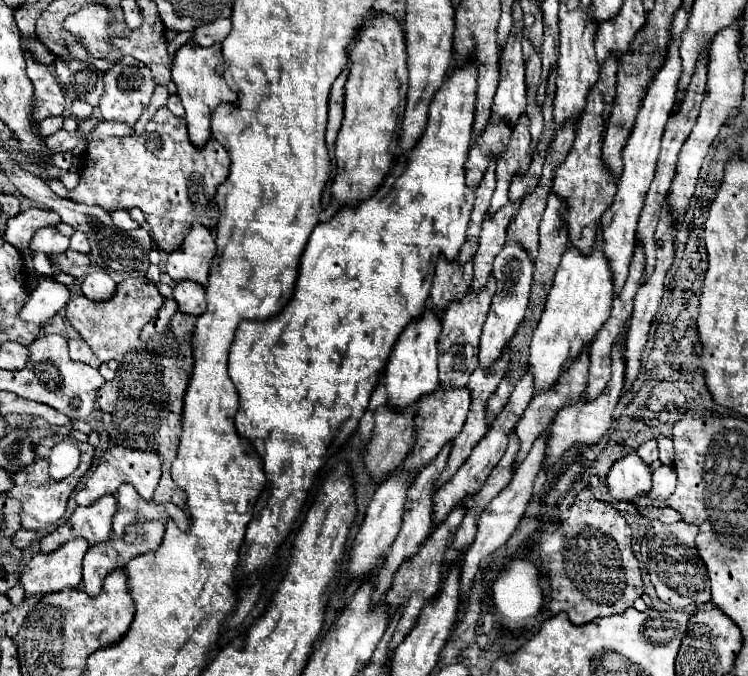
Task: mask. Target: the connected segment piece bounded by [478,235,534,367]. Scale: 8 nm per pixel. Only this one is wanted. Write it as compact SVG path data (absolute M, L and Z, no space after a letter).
M506 235L506 243L502 247L502 251L496 255L494 259L494 277L498 281L498 289L494 293L484 329L482 329L482 337L480 337L480 365L488 367L492 361L498 359L498 355L502 355L502 349L508 345L508 341L512 339L516 327L520 325L526 305L528 305L528 295L530 295L530 283L532 283L532 273L534 273L534 263L528 255L528 251L522 247L522 243L518 239L514 239L512 235Z

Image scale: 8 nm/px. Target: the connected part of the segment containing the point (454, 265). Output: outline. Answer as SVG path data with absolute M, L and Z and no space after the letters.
M444 255L438 259L436 275L430 291L432 307L438 307L438 311L446 309L446 303L454 299L454 295L462 295L472 283L472 259L460 265L456 259L448 261Z

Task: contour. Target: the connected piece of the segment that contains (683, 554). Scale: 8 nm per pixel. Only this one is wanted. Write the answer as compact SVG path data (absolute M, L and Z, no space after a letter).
M650 521L646 537L642 539L642 563L650 575L656 595L668 603L672 609L692 609L696 603L710 601L710 581L706 567L694 547L694 537L698 535L698 525L676 521L662 523Z

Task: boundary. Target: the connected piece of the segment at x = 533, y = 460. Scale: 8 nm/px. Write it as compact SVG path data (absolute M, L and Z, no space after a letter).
M544 431L542 435L538 435L538 439L534 441L530 453L526 455L526 459L516 467L514 471L514 477L512 481L490 501L490 505L486 505L486 509L482 511L480 519L478 519L478 533L476 533L476 539L474 543L468 547L466 555L464 555L464 561L462 561L462 575L460 575L460 589L462 589L462 601L468 597L470 593L470 587L472 587L472 579L478 571L478 565L484 557L488 557L492 551L496 551L498 547L502 547L510 535L516 531L520 519L524 517L524 511L528 507L528 501L532 497L532 489L534 489L534 479L538 475L538 471L542 469L544 465L544 459L546 459L546 447L548 447L548 431Z

